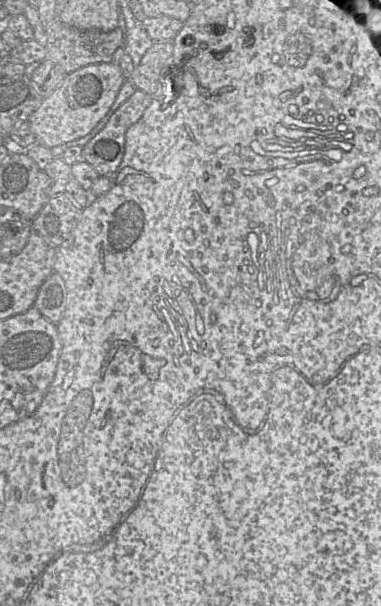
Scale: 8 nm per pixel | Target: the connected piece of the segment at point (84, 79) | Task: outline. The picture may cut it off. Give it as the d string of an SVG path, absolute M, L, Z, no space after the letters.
M100 62L68 73L61 86L44 98L28 119L37 145L53 148L89 134L107 115L125 83L120 67L114 62Z

